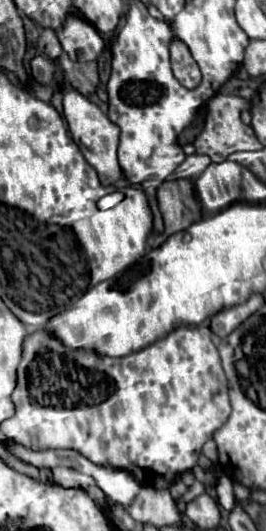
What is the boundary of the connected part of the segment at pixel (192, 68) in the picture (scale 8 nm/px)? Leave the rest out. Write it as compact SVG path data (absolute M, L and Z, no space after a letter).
M172 41L170 57L172 57L174 77L180 81L180 85L184 85L186 89L196 89L202 77L200 77L200 69L196 61L192 59L188 47L184 47L184 43L180 41Z

